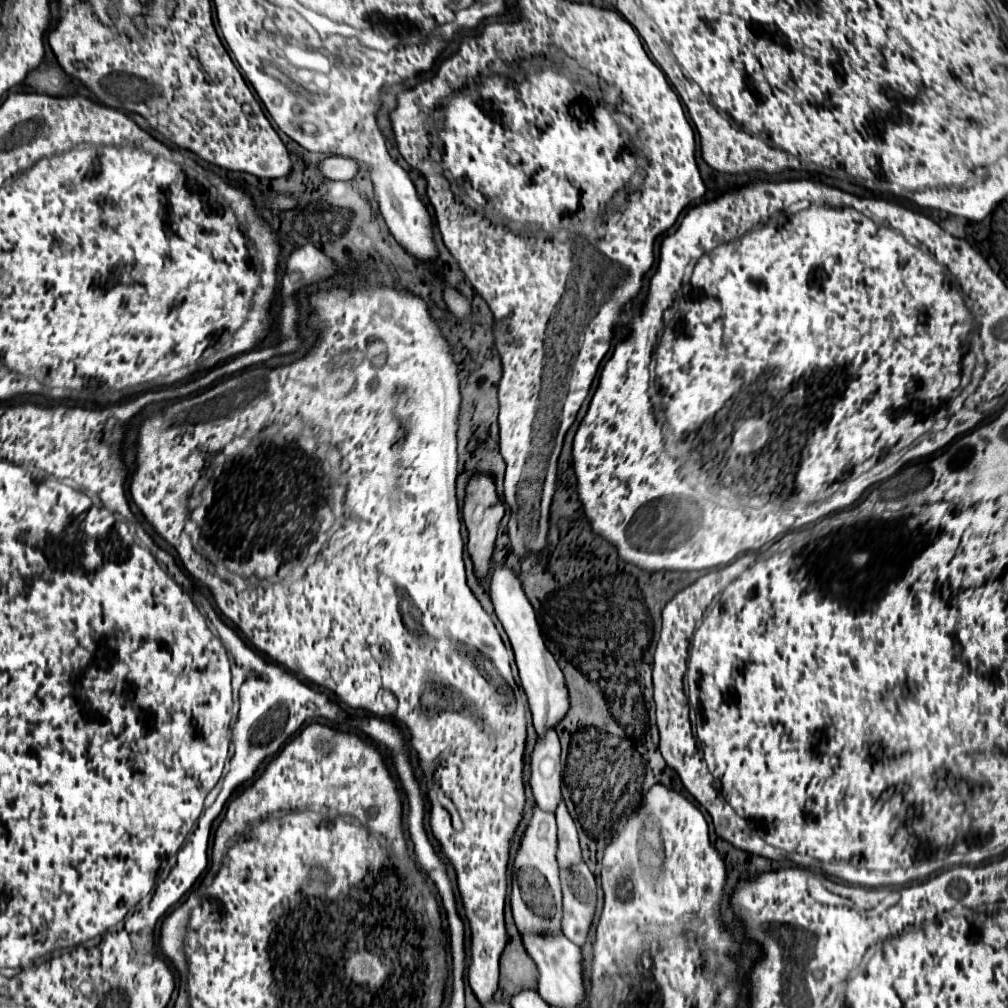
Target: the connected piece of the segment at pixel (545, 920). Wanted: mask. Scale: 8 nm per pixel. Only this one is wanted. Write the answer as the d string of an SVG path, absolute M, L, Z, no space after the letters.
M536 806L514 860L514 880L510 894L512 914L522 936L554 936L562 932L562 888L556 850L556 820Z

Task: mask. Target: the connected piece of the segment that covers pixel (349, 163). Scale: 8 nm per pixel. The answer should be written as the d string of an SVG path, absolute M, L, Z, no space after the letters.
M330 156L320 166L320 172L328 180L352 180L358 174L358 162L352 158L342 156Z

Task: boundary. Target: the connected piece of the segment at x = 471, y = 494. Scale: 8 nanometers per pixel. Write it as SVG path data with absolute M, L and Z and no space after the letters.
M490 474L472 476L468 490L466 490L466 502L464 502L462 518L464 518L464 524L468 528L468 554L472 558L474 576L478 582L482 582L488 576L488 570L492 566L492 550L494 550L498 524L500 524L502 516L504 516L504 504L500 502L500 498L496 494L494 478Z

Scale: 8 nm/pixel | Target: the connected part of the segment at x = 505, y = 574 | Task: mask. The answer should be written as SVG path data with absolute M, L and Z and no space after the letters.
M500 566L492 572L490 596L494 602L496 614L504 626L510 642L512 642L512 650L516 654L516 664L518 664L518 672L520 672L520 680L522 680L522 688L524 688L528 702L530 702L534 728L536 728L538 736L544 736L550 728L556 728L562 722L562 718L566 716L566 712L570 710L564 674L544 644L536 614L534 614L524 590L522 590L520 580L516 578L516 574L508 566Z

